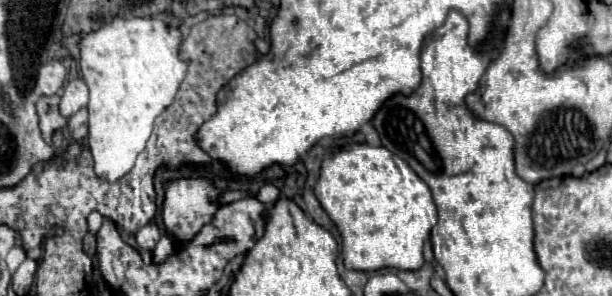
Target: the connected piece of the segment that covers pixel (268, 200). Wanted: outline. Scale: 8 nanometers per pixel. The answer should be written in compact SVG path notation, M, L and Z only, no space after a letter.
M266 184L266 186L262 186L260 190L258 190L258 194L256 194L256 200L260 200L262 204L272 204L272 202L276 202L278 200L278 196L280 196L280 192L278 192L278 188L276 186L272 186L272 184Z

